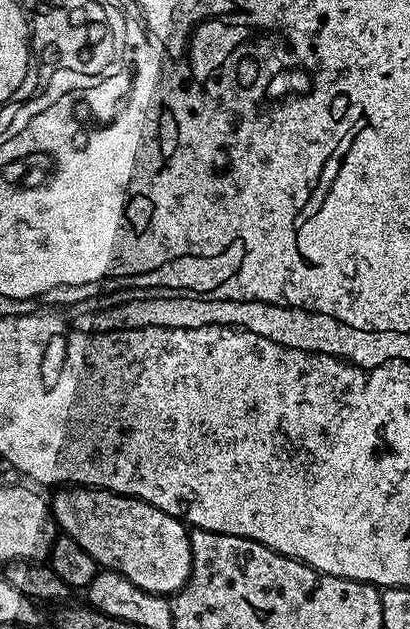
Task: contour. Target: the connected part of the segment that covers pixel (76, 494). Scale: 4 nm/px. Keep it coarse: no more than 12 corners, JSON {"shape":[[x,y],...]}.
{"shape":[[62,487],[54,524],[102,569],[173,595],[187,526],[139,497]]}

